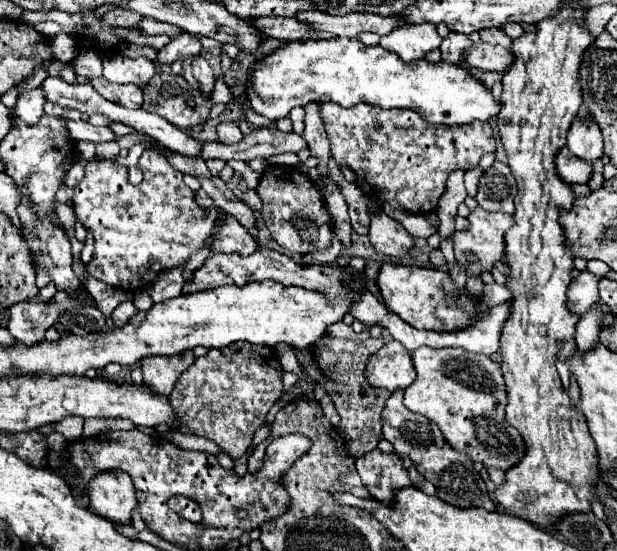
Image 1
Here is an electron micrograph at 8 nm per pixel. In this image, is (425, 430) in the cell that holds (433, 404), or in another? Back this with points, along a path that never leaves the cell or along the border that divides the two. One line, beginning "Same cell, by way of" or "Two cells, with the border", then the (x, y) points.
Two cells, with the border (404, 390), (404, 405), (410, 411), (424, 415), (432, 423), (438, 425), (446, 441), (454, 449), (465, 453), (475, 462)

